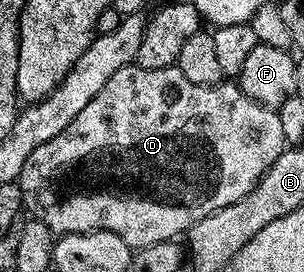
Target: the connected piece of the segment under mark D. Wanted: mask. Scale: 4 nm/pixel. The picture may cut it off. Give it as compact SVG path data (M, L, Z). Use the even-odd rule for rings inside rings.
M137 63L125 65L120 67L120 71L116 71L116 75L112 75L112 79L108 79L108 83L104 83L104 87L100 87L100 91L88 103L88 107L84 107L84 111L80 111L80 115L76 115L76 119L72 119L72 123L68 123L68 127L64 127L60 135L56 135L56 139L48 139L48 143L36 147L36 151L28 155L28 163L24 163L17 185L22 189L25 208L34 209L33 216L45 223L56 235L94 233L98 229L106 229L110 233L118 233L120 239L124 239L124 243L130 246L131 250L152 247L152 243L181 238L181 233L183 236L197 221L220 211L220 207L228 207L244 199L248 191L256 187L256 183L288 147L278 112L279 110L270 109L266 105L256 103L256 99L244 95L241 87L230 79L217 85L200 86L192 83L177 65L159 69L149 69Z

